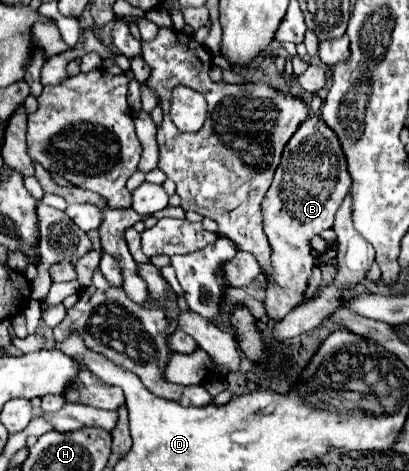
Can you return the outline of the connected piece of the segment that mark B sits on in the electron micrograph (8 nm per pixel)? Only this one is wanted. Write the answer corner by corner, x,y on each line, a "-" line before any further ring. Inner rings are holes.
309,114
307,120
299,124
297,132
287,142
273,184
267,190
267,196
263,198
263,232
269,238
271,262
273,262
273,274
271,274
271,282
267,284
267,300
265,300
265,310
269,318
275,320
285,318
303,298
307,280
311,278
311,272
317,262
317,258
313,256
311,238
321,234
323,230
333,228
335,212
343,204
349,190
351,190
351,174
347,172
347,160
343,156
339,138
335,136
335,132
331,132
331,128
327,128
327,124
323,124
323,120
317,114

